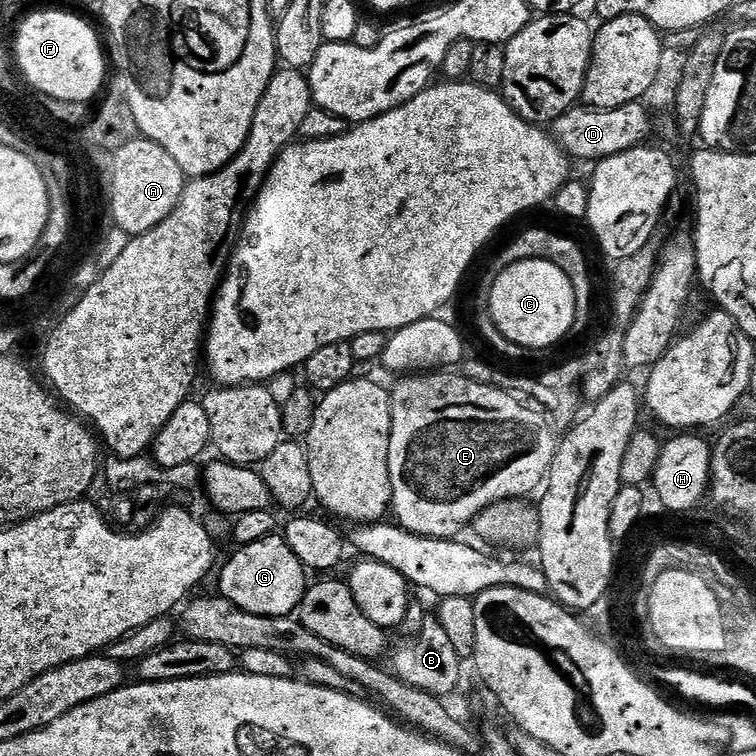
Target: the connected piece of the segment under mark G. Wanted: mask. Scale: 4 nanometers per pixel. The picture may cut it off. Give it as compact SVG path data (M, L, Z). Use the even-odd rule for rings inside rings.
M273 534L235 550L220 572L219 595L250 614L291 617L300 607L310 576L285 537Z

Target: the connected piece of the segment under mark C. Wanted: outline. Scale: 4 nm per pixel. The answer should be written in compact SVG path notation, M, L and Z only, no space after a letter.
M522 260L498 274L486 301L488 313L501 334L518 347L533 350L552 348L559 340L569 338L575 322L576 299L570 278L554 262Z

